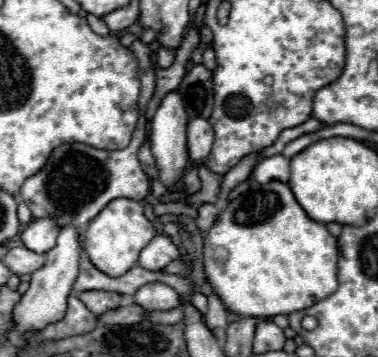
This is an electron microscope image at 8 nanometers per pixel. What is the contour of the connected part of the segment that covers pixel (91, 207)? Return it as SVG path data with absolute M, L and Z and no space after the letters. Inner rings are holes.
M134 41L130 45L130 51L138 59L140 67L140 81L142 81L142 95L140 95L140 123L132 135L132 141L126 149L120 151L102 151L94 149L84 143L64 143L56 147L46 161L46 165L32 177L24 181L20 187L20 199L26 203L32 211L34 219L44 219L50 217L58 225L66 227L72 225L76 231L84 231L90 219L94 219L112 199L126 197L132 201L142 201L148 191L150 191L150 179L142 171L140 161L138 161L138 149L146 141L146 119L144 119L144 109L148 99L154 93L156 85L156 75L154 75L154 65L150 59L150 51L144 43Z

